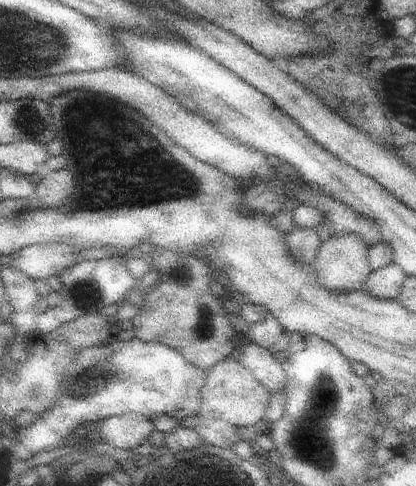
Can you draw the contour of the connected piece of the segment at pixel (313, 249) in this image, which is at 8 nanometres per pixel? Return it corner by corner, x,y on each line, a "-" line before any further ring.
294,226
291,234
287,236
286,243
291,258
300,265
312,265
317,258
322,242
317,235
318,226
315,228
301,228

